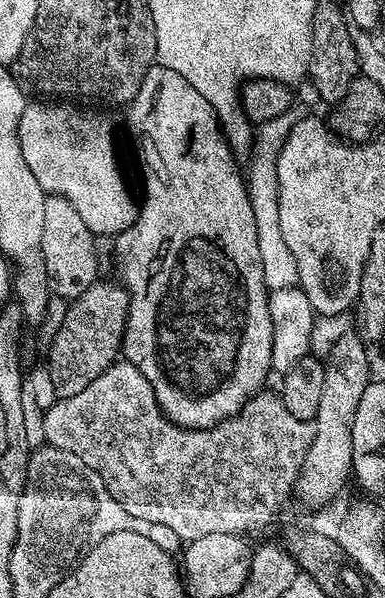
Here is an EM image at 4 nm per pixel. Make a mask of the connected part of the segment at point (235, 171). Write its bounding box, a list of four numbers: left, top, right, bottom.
[113,67,273,431]

